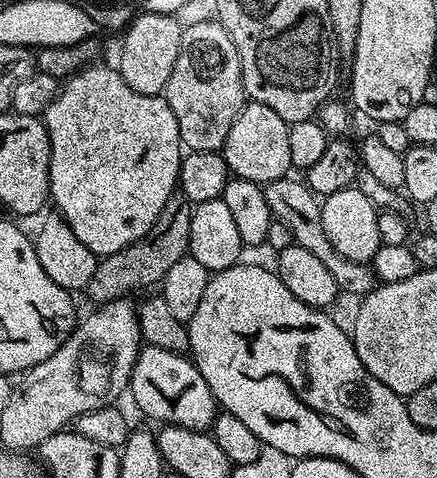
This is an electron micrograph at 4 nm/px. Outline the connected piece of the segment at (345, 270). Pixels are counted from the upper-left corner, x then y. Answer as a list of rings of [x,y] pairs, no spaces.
[[[287,175],[275,181],[265,182],[264,199],[268,201],[271,218],[284,223],[284,227],[288,227],[288,231],[292,231],[295,245],[312,251],[312,255],[316,255],[316,259],[324,262],[324,267],[328,267],[332,279],[336,279],[338,288],[343,294],[365,295],[374,290],[376,278],[373,268],[369,264],[353,261],[340,255],[332,247],[328,235],[322,230],[322,207],[319,198],[310,190],[310,186],[306,184],[305,180],[298,178],[297,181],[294,175]]]

